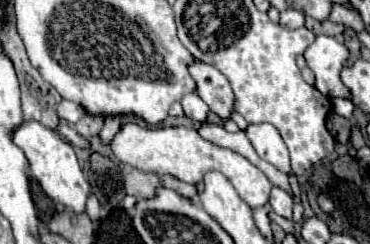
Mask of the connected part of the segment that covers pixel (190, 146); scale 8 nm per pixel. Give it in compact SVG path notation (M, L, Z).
M129 121L121 125L121 129L111 139L111 151L121 163L127 163L143 171L153 171L157 175L169 173L193 185L203 179L203 171L209 171L209 169L221 171L233 183L233 187L237 189L237 193L245 199L249 207L261 207L269 199L271 181L265 177L261 169L257 169L243 155L203 139L191 127L143 127L139 123Z

